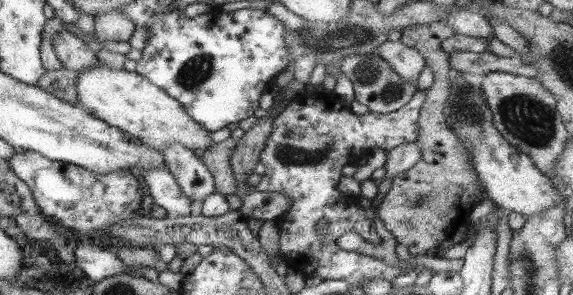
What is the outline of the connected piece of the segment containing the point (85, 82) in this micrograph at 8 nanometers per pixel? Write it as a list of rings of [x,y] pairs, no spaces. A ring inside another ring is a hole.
[[[59,30],[57,34],[53,34],[51,44],[61,65],[70,71],[78,72],[78,78],[76,78],[77,104],[84,106],[84,108],[90,108],[92,114],[100,120],[104,120],[110,126],[124,131],[126,136],[135,136],[142,143],[160,152],[164,151],[170,144],[180,142],[187,151],[195,152],[195,155],[201,158],[203,152],[210,146],[213,146],[214,143],[208,137],[211,133],[211,131],[208,131],[208,128],[204,128],[202,124],[198,124],[194,118],[188,116],[188,112],[184,110],[184,106],[178,100],[172,98],[166,91],[158,88],[158,86],[155,86],[152,82],[140,76],[140,74],[127,72],[125,68],[113,70],[100,63],[95,52],[90,50],[82,39],[74,36],[68,30]]]

